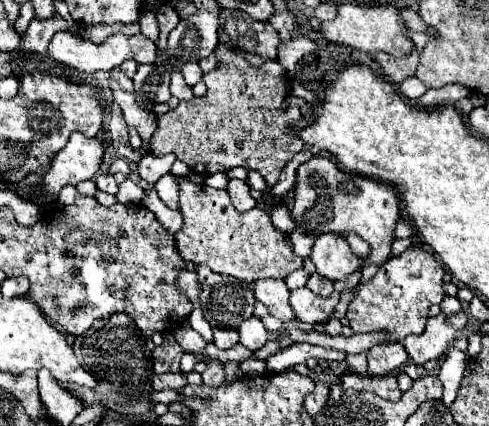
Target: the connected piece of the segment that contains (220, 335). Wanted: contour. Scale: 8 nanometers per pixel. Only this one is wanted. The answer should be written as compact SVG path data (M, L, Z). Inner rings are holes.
M213 329L213 335L215 335L213 343L219 349L229 349L239 341L239 333L235 329Z

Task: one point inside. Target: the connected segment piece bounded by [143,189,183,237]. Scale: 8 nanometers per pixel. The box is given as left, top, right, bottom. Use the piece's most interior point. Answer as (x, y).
(171, 219)

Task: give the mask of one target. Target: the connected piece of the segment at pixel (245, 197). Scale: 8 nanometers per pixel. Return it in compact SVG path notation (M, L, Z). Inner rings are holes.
M231 179L229 185L227 185L227 191L229 191L231 201L233 201L233 205L235 205L237 211L243 213L243 211L249 211L249 209L255 207L255 199L251 197L249 185L247 185L245 181L241 181L241 179Z

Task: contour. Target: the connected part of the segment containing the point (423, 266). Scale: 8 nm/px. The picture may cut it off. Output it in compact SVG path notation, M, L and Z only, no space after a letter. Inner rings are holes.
M411 245L403 255L391 257L383 263L377 275L361 285L355 299L349 303L347 319L355 333L369 331L387 331L391 333L387 341L403 341L411 333L421 333L429 319L427 311L431 305L439 305L445 297L443 291L443 265L435 259L433 253Z

